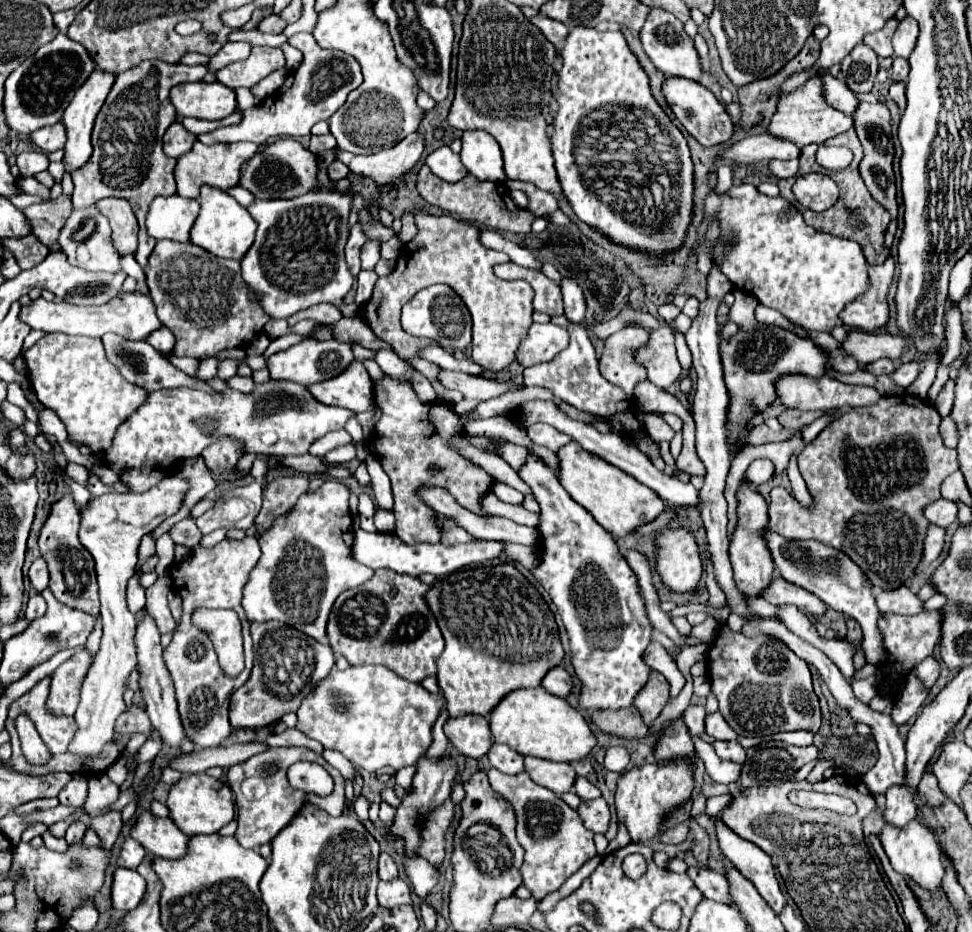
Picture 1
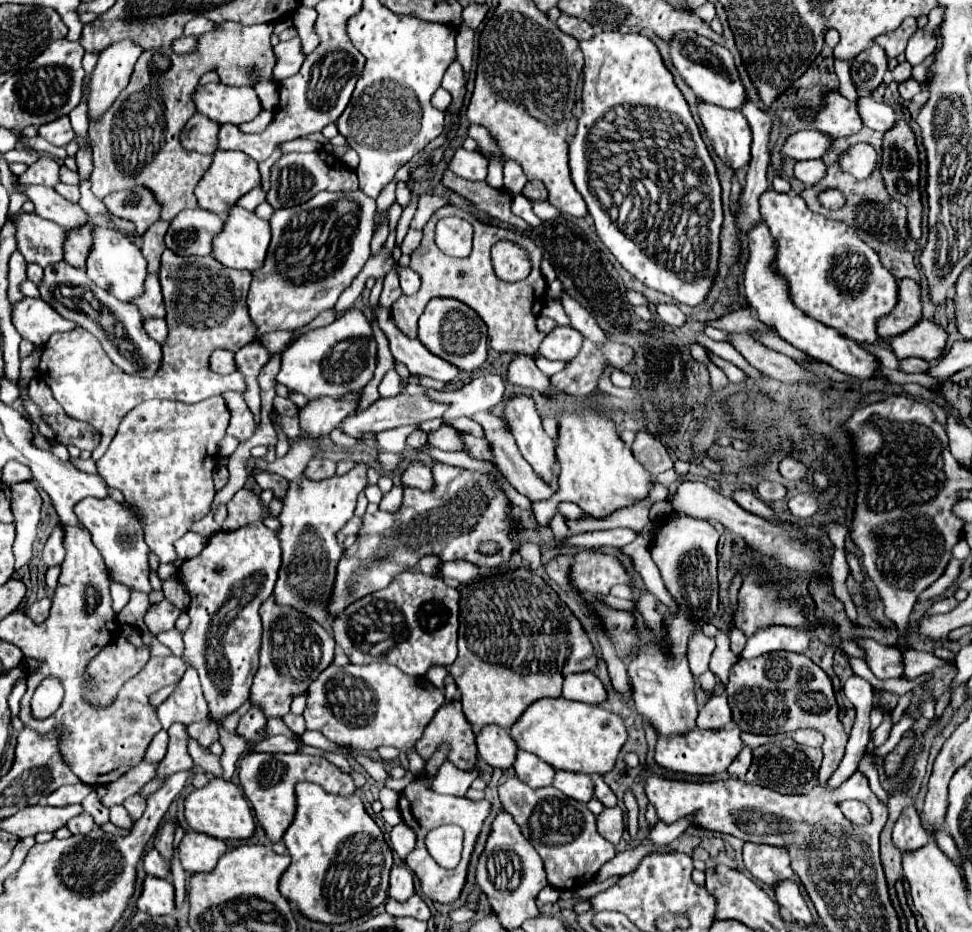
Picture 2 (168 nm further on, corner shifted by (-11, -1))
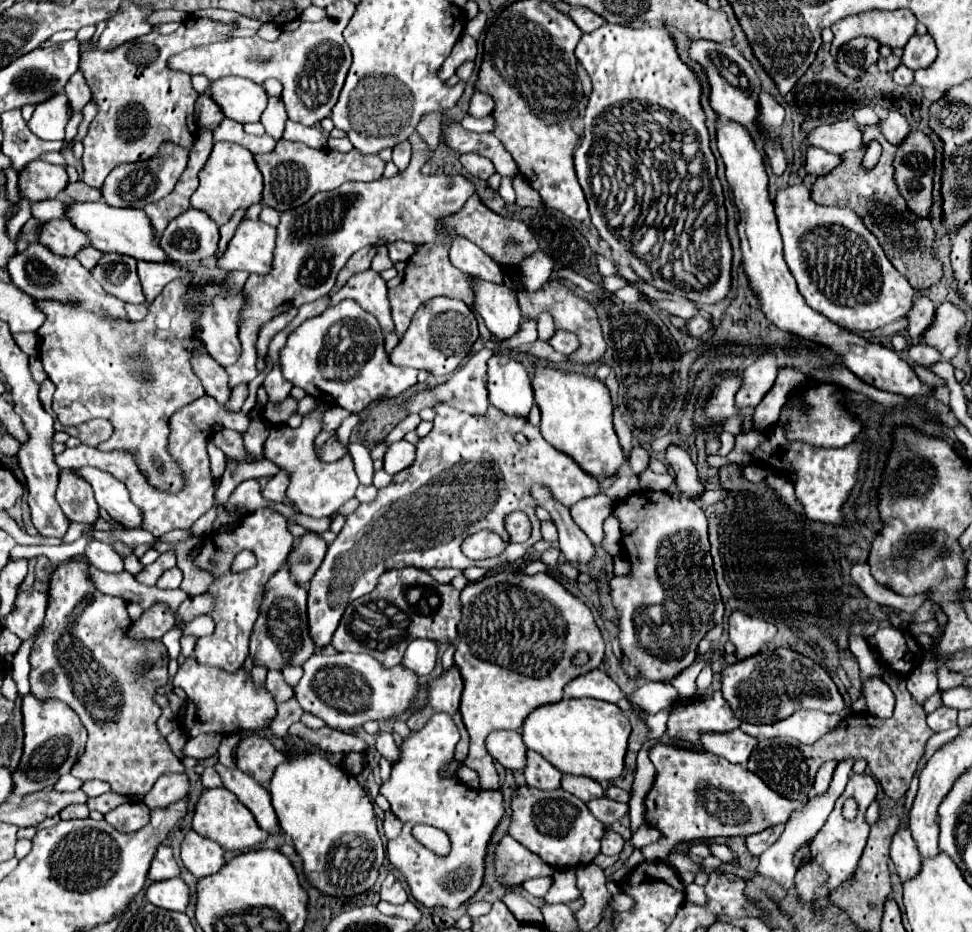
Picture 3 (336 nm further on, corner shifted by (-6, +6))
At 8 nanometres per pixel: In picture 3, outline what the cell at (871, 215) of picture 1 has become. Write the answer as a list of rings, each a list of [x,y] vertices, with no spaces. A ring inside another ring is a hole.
[[[866,126],[864,128],[866,140],[876,140],[882,146],[882,153],[878,164],[870,170],[862,168],[864,152],[846,152],[844,164],[840,168],[834,168],[830,174],[820,176],[812,190],[812,200],[822,206],[838,206],[838,208],[852,208],[864,224],[870,228],[870,232],[880,240],[886,256],[894,264],[898,272],[902,272],[912,288],[926,290],[932,284],[936,284],[942,278],[942,262],[932,254],[932,242],[934,242],[934,228],[928,218],[918,216],[916,226],[916,214],[908,210],[906,200],[902,198],[896,182],[894,182],[894,154],[896,146],[888,144],[884,140],[878,126]]]

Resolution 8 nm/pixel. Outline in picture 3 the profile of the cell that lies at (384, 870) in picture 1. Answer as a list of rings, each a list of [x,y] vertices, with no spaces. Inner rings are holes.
[[[392,874],[386,876],[386,880],[382,882],[382,890],[380,890],[382,900],[390,902],[390,904],[404,904],[408,900],[408,894],[404,890],[404,886],[400,884],[398,878],[394,878]]]

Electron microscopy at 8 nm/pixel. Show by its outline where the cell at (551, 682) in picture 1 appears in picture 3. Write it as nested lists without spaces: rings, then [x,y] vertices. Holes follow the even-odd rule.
[[[592,670],[568,682],[568,688],[564,688],[564,698],[596,698],[604,702],[618,702],[624,698],[624,694],[608,674]]]

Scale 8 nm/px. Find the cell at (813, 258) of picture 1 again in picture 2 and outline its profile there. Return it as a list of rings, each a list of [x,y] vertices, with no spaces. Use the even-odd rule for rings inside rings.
[[[767,189],[759,205],[777,247],[773,269],[787,279],[793,305],[853,341],[875,343],[875,319],[897,303],[897,279],[881,265],[879,255],[849,225],[809,211],[797,195]]]

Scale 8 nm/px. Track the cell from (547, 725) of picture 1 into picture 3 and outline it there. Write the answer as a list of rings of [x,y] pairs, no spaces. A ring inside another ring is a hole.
[[[562,700],[560,704],[548,704],[536,708],[524,722],[522,738],[528,750],[542,754],[552,766],[564,774],[588,776],[596,782],[612,782],[624,770],[624,756],[628,748],[630,722],[624,712],[610,702],[602,700]]]

